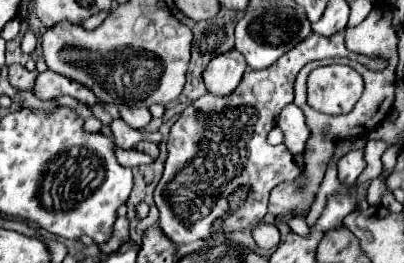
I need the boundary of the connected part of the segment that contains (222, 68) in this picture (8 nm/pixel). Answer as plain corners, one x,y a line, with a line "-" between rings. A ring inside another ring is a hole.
230,50
226,54
218,54
214,60
208,62
202,78
208,88
208,92
226,96
234,92
238,82
242,80
242,74
246,72
248,64
244,56
238,50

